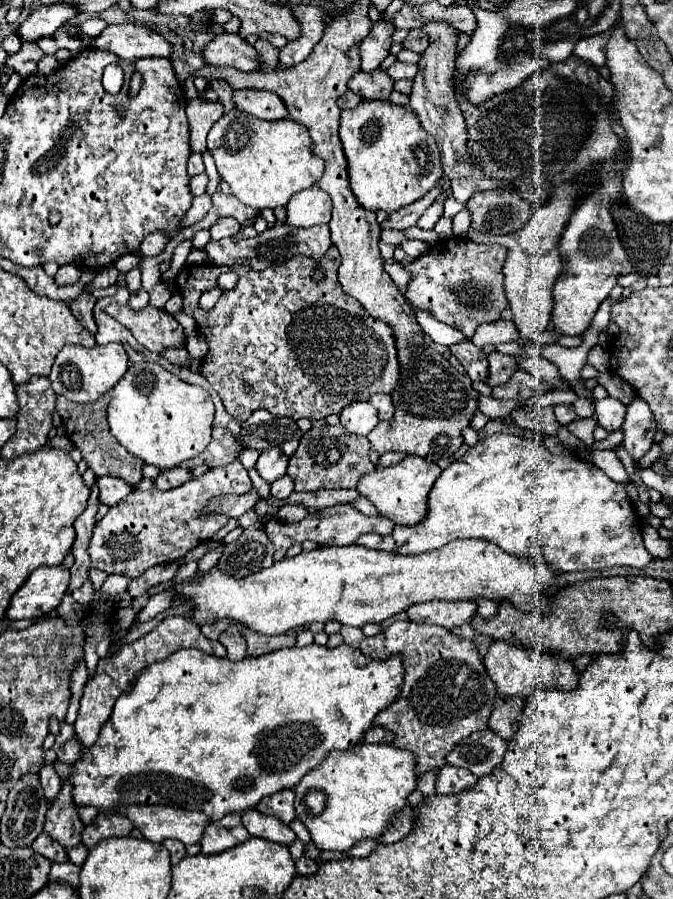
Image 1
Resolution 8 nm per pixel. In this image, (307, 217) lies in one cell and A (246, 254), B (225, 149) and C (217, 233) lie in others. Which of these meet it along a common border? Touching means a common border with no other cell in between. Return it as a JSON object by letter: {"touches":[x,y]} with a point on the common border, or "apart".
{"A":{"touches":[305,228]},"B":{"touches":[299,191]},"C":"apart"}

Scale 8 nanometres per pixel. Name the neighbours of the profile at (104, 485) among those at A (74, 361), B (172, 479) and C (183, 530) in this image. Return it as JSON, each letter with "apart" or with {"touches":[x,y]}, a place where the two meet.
{"A":"apart","B":"apart","C":{"touches":[123,497]}}

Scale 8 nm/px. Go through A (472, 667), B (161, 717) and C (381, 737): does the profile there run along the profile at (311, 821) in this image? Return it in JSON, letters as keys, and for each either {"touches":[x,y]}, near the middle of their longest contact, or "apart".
{"A":{"touches":[411,754]},"B":{"touches":[322,760]},"C":{"touches":[374,743]}}

